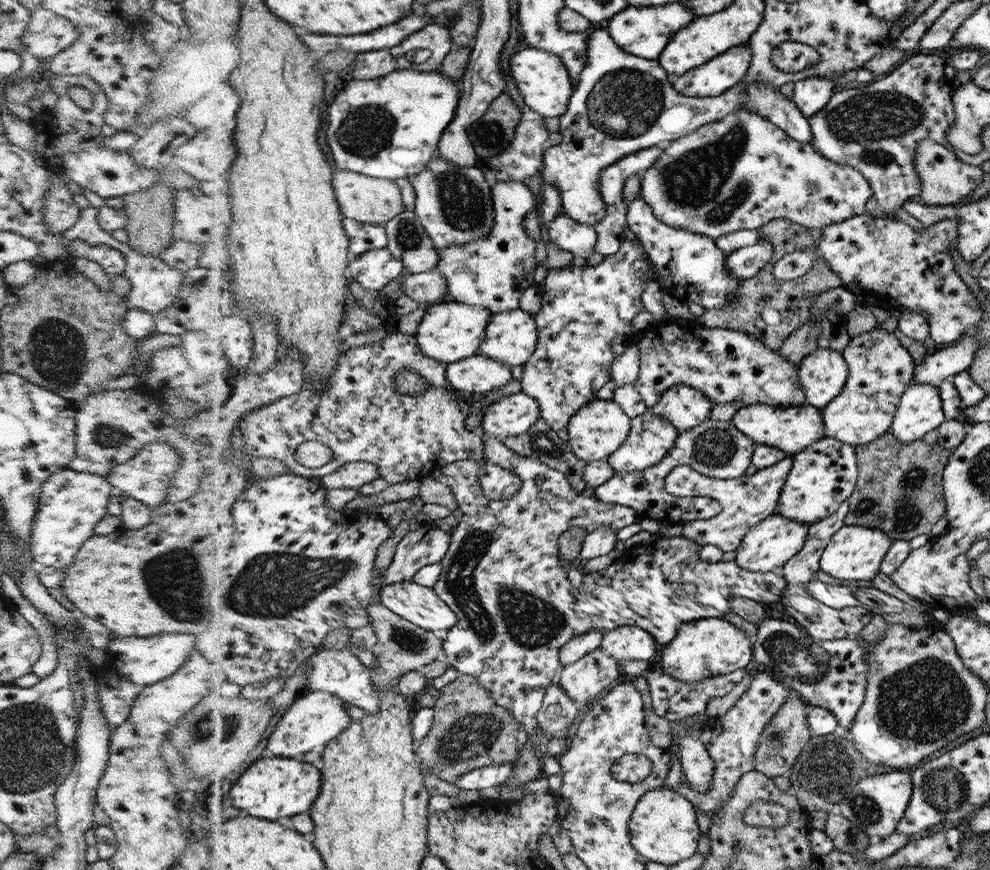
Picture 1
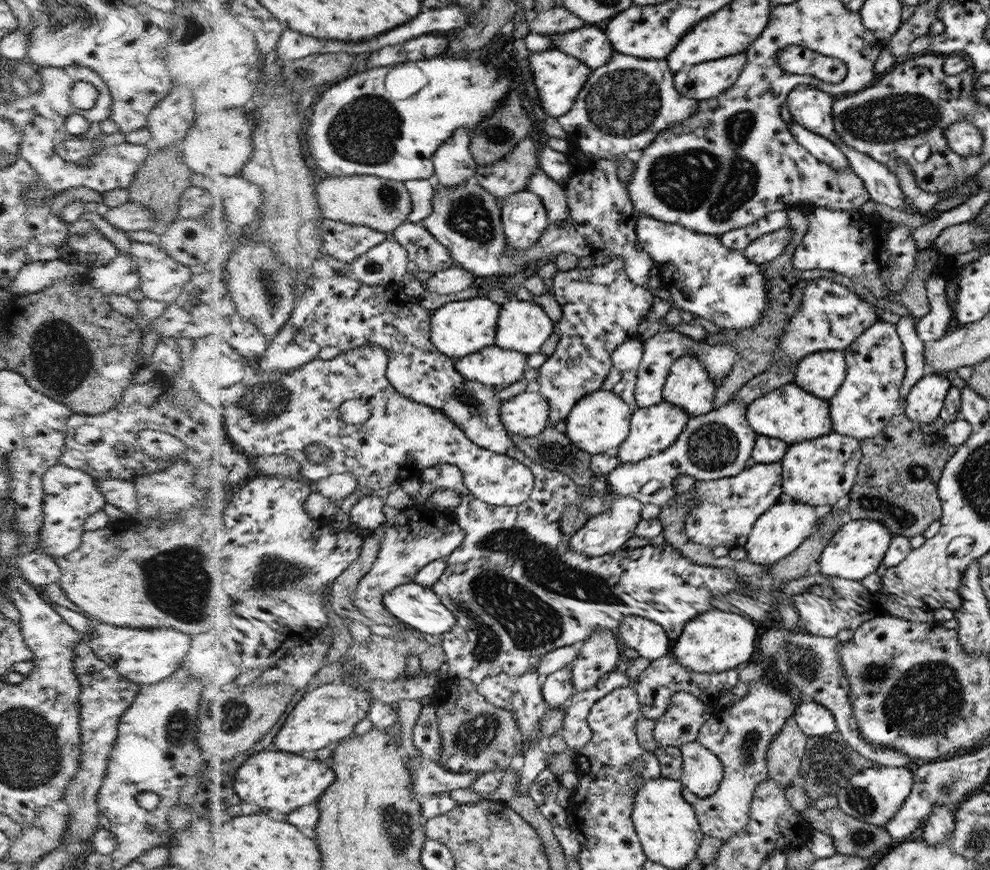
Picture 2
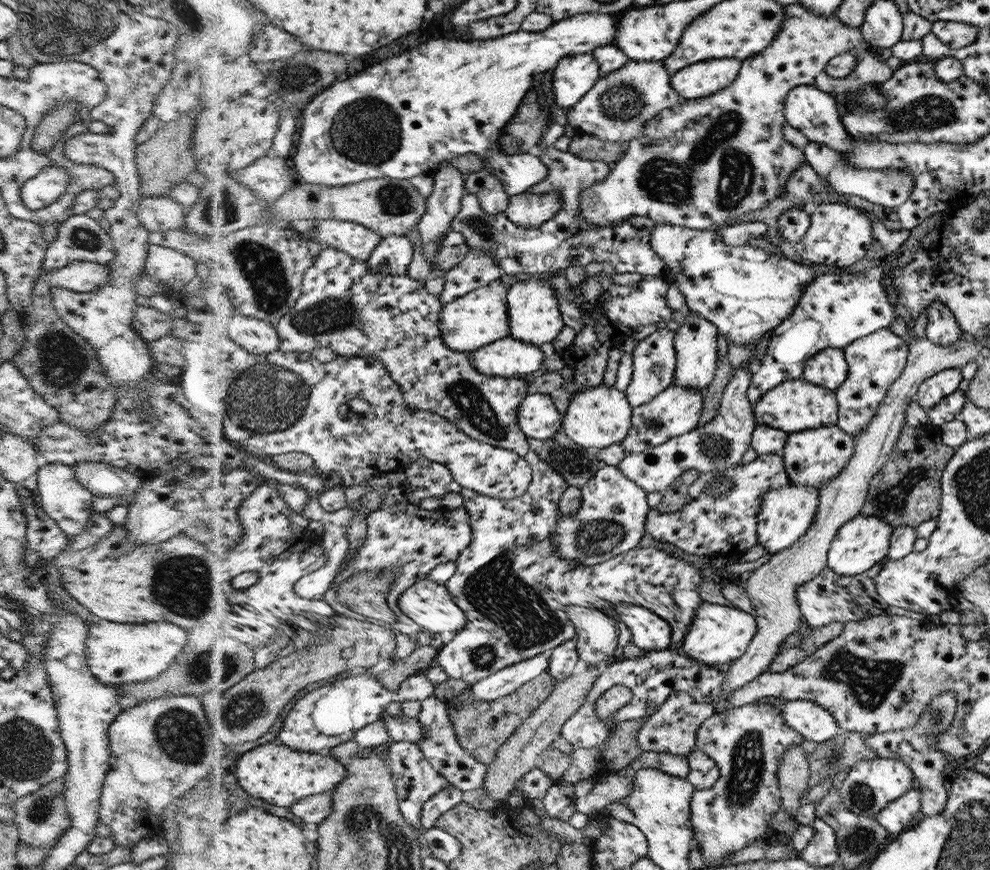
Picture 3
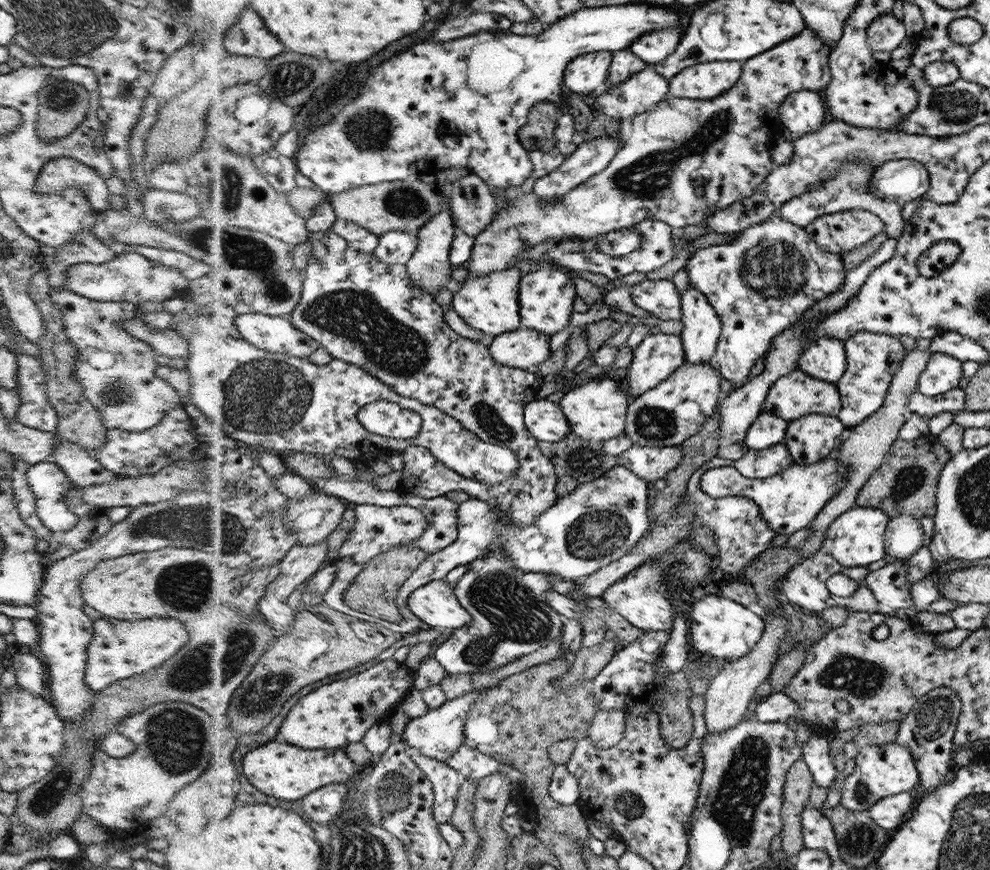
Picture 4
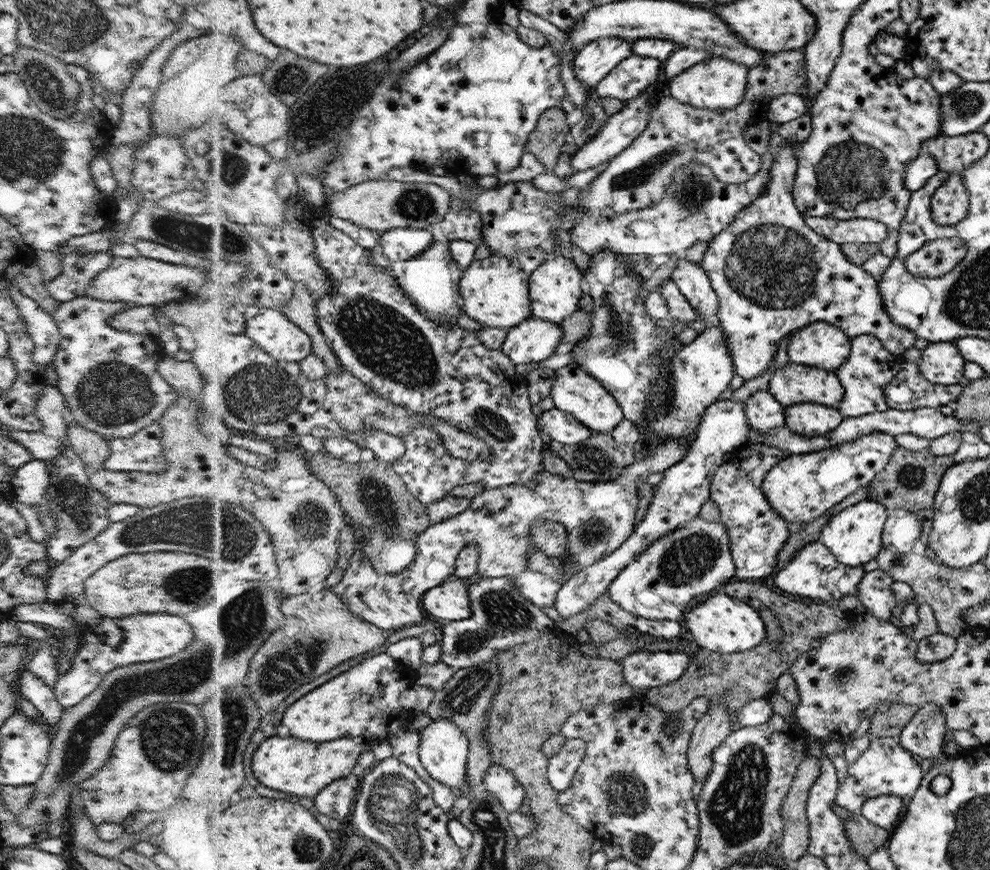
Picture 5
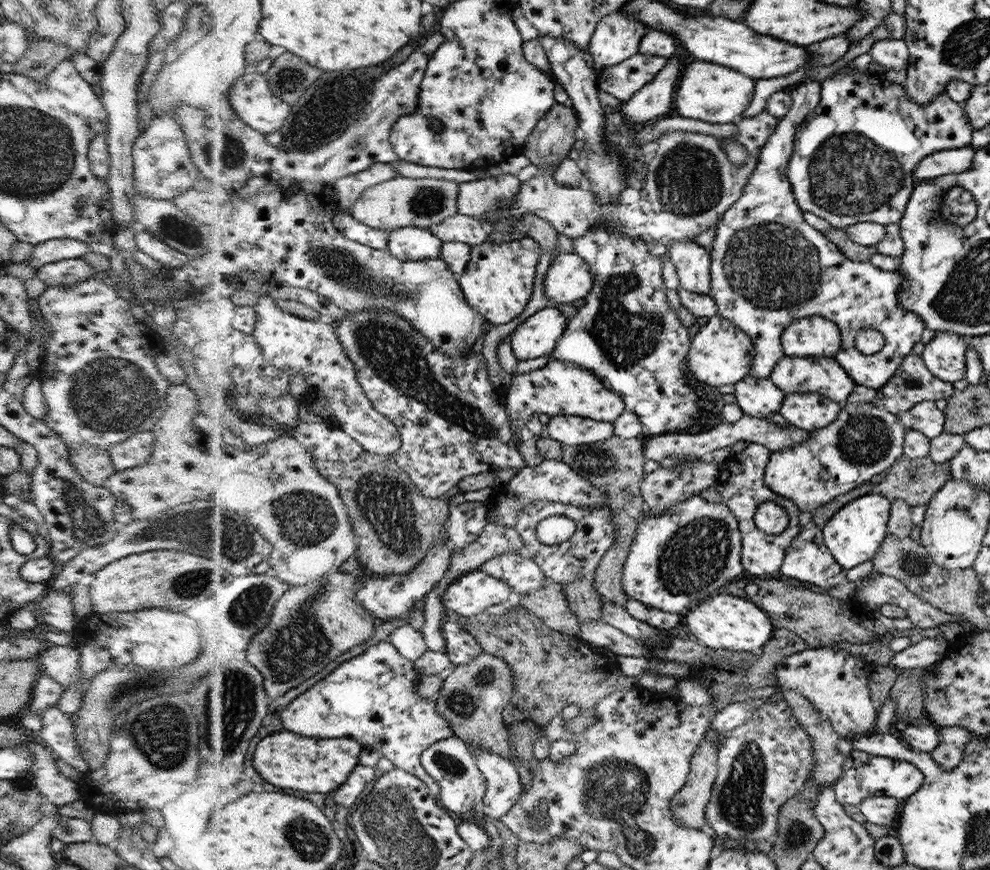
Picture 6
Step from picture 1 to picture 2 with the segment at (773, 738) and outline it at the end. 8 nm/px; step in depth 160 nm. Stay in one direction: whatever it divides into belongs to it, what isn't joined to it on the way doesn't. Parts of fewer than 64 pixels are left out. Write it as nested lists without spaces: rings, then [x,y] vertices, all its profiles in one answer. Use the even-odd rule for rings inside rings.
[[[790,717],[786,724],[782,728],[782,732],[774,738],[771,742],[770,748],[767,750],[767,770],[770,779],[775,780],[780,787],[788,788],[792,786],[792,782],[799,776],[799,770],[802,766],[804,753],[807,752],[806,733],[804,730],[800,730],[800,726],[797,725],[795,718]]]

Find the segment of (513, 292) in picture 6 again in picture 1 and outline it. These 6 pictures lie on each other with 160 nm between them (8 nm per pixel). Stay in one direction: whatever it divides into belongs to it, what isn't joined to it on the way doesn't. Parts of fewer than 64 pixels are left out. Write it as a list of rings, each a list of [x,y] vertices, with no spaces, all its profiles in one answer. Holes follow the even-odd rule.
[[[456,301],[431,305],[416,332],[419,347],[426,357],[446,362],[449,366],[472,357],[478,354],[479,346],[482,345],[484,340],[488,321],[492,317],[493,312],[490,312],[487,308],[470,306]]]

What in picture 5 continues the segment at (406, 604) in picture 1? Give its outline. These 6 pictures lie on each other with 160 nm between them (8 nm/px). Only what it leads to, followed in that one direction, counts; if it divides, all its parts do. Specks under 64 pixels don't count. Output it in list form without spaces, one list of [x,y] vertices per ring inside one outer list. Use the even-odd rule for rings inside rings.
[[[453,578],[436,586],[424,596],[423,608],[429,617],[438,617],[447,622],[467,620],[471,616],[468,586],[472,586],[472,579]]]

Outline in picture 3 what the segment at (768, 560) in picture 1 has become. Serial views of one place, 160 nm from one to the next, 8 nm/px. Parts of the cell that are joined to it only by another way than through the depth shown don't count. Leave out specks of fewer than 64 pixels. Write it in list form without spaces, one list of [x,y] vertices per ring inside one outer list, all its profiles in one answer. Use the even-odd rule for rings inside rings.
[[[790,482],[786,486],[773,490],[763,496],[763,503],[758,515],[757,543],[766,548],[768,555],[776,555],[794,545],[807,534],[819,512],[820,488],[796,486]]]

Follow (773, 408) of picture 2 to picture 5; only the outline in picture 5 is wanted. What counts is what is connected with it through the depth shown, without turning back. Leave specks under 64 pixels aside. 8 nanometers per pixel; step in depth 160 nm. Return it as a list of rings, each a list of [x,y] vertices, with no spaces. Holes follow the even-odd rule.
[[[789,362],[784,367],[775,370],[769,380],[767,391],[787,410],[789,406],[810,402],[832,408],[842,404],[846,391],[839,381],[835,371],[818,369]]]

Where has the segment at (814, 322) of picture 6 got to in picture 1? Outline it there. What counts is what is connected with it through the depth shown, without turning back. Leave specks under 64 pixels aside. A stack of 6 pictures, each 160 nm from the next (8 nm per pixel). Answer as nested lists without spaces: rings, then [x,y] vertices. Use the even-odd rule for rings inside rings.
[[[820,348],[807,354],[800,362],[799,378],[807,404],[823,408],[843,392],[850,376],[843,354],[836,349]]]

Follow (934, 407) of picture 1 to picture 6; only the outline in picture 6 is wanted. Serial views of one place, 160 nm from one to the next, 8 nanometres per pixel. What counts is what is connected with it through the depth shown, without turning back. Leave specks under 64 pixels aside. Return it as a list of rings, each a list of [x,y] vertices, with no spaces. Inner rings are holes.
[[[941,332],[924,345],[921,358],[936,378],[954,383],[966,377],[967,349],[964,336]]]

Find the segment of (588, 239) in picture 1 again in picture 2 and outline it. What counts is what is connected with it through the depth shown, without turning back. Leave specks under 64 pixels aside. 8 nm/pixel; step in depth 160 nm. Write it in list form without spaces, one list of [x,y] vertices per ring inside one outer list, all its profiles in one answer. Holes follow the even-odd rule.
[[[541,168],[533,172],[527,188],[540,195],[543,205],[547,207],[549,223],[562,225],[568,219],[567,194],[561,184],[552,180]]]

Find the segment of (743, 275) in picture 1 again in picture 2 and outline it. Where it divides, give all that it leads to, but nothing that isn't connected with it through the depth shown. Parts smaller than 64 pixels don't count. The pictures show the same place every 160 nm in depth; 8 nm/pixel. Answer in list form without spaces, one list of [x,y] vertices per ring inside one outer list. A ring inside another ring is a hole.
[[[787,224],[780,230],[770,232],[754,240],[743,250],[743,253],[752,262],[764,266],[784,252],[787,244],[791,241],[793,232]]]

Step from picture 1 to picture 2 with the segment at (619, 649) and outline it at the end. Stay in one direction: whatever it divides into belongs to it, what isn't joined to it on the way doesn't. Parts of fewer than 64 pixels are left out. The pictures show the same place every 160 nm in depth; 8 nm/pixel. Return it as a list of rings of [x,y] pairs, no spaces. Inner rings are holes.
[[[629,614],[616,630],[617,640],[624,648],[632,648],[639,656],[650,660],[666,656],[670,640],[660,624],[640,616]]]

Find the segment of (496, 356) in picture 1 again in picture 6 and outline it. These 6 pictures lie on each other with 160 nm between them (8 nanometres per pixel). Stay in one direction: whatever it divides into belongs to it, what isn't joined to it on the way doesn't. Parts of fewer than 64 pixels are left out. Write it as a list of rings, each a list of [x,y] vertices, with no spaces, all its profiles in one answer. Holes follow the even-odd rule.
[[[576,253],[556,254],[544,278],[544,294],[552,304],[571,304],[594,286],[590,264]]]

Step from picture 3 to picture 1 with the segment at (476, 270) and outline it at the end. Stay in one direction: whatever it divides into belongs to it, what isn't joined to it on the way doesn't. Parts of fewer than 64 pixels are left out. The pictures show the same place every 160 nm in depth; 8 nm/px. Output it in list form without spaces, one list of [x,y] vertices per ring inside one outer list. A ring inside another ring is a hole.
[[[439,269],[406,275],[403,288],[410,298],[416,300],[421,306],[428,307],[438,305],[438,302],[449,293],[448,279],[439,272]]]

